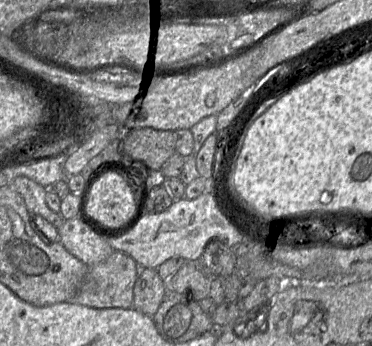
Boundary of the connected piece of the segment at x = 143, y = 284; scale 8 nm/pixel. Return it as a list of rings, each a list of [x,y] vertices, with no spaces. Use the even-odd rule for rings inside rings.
[[[141,268],[133,288],[133,308],[152,318],[166,294],[166,284],[156,269]]]

